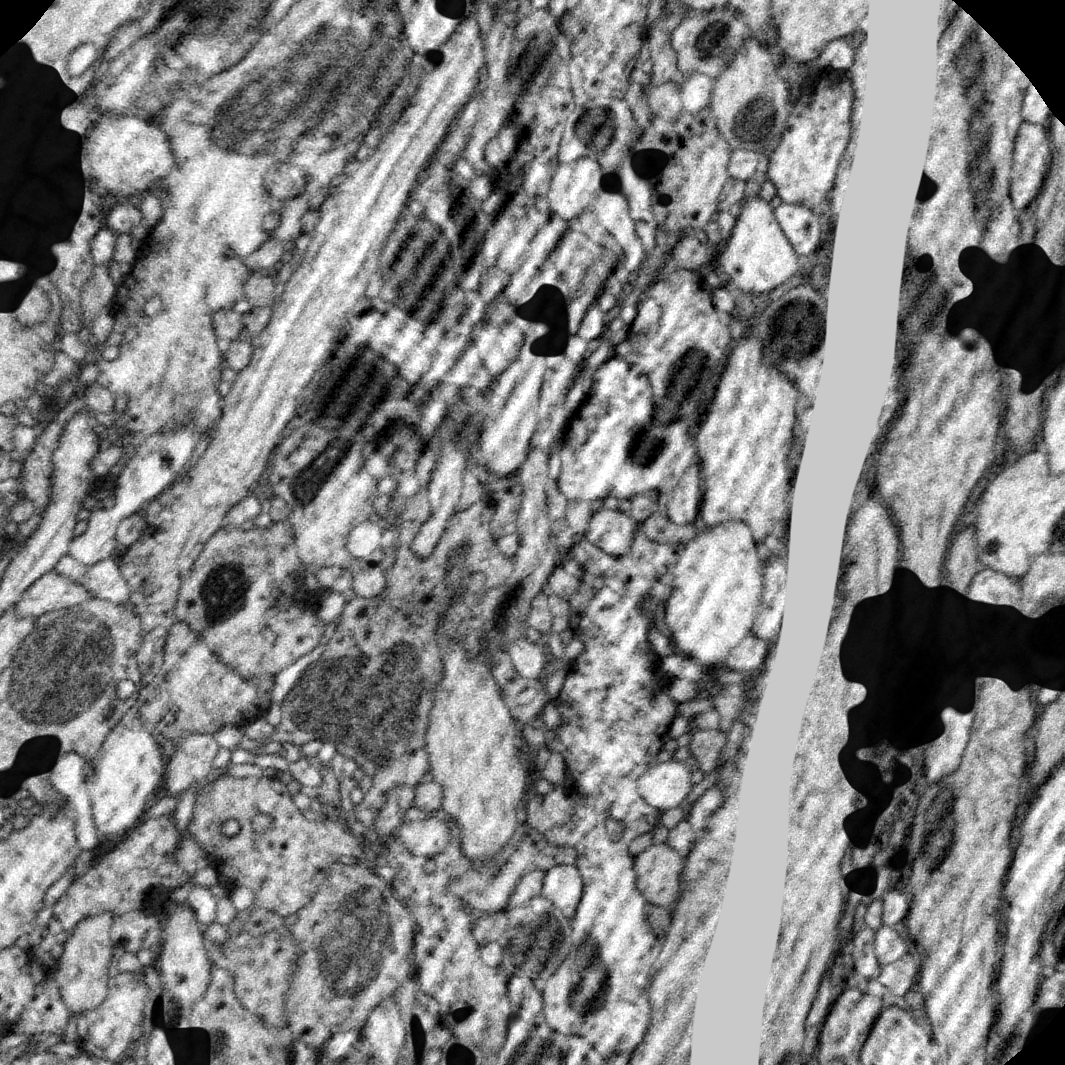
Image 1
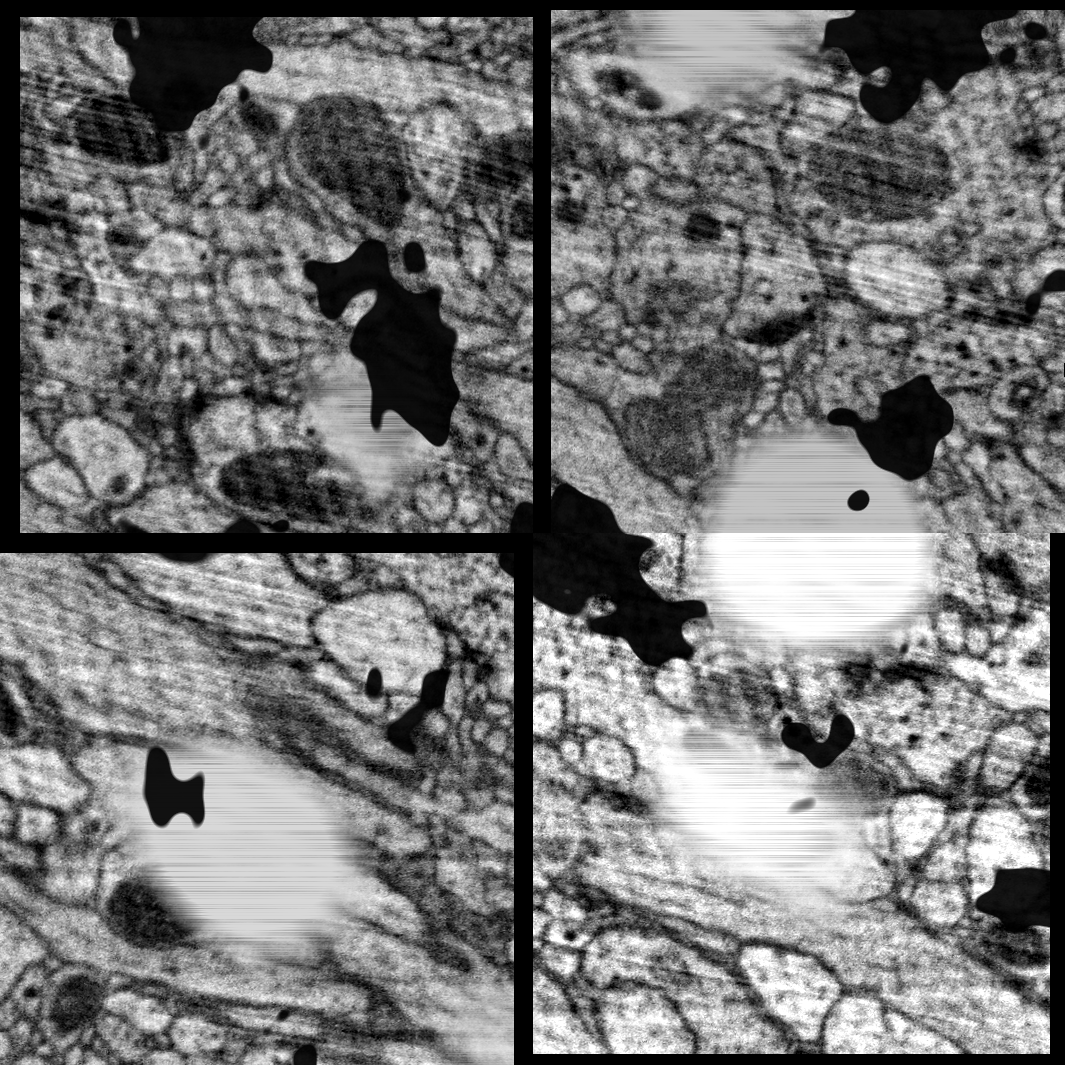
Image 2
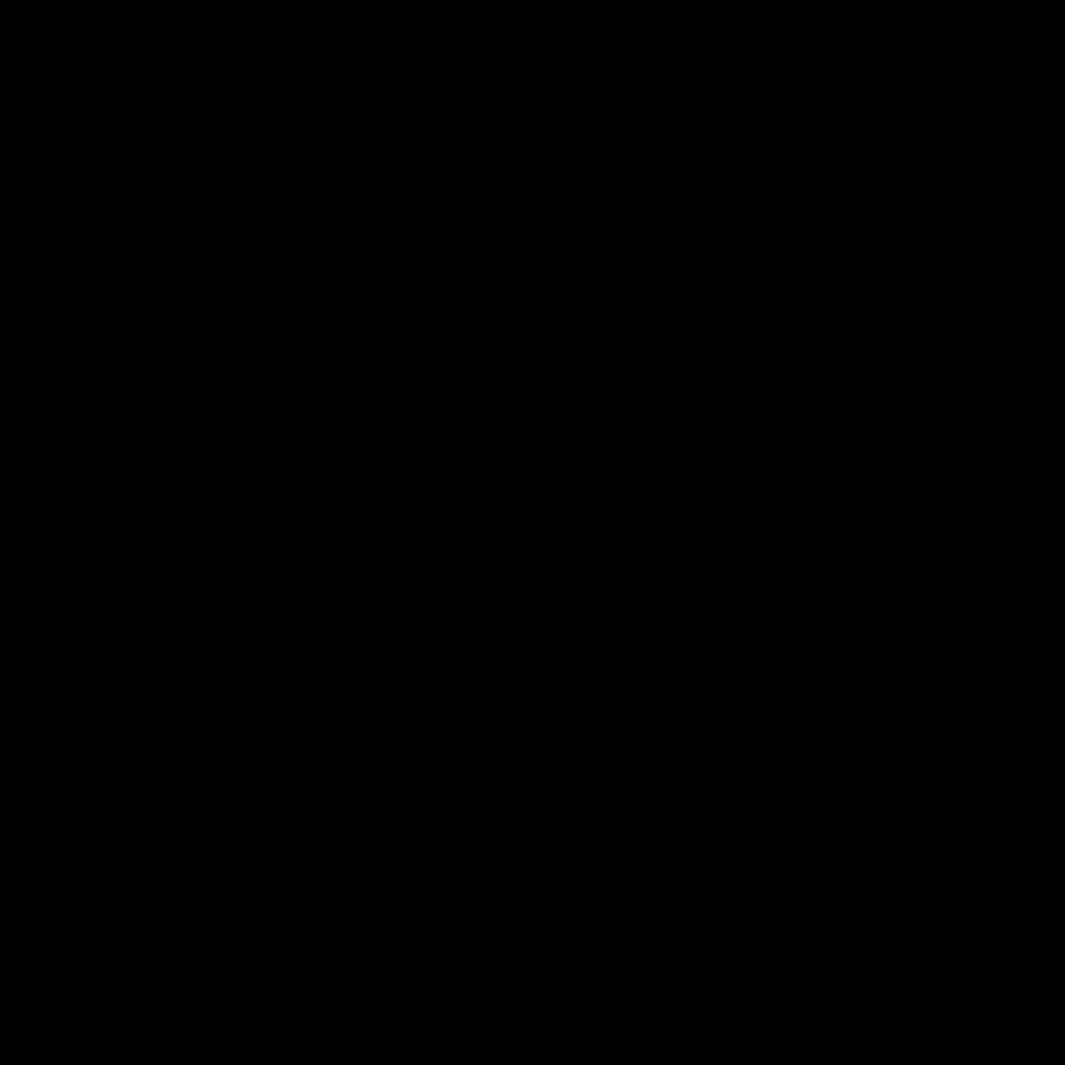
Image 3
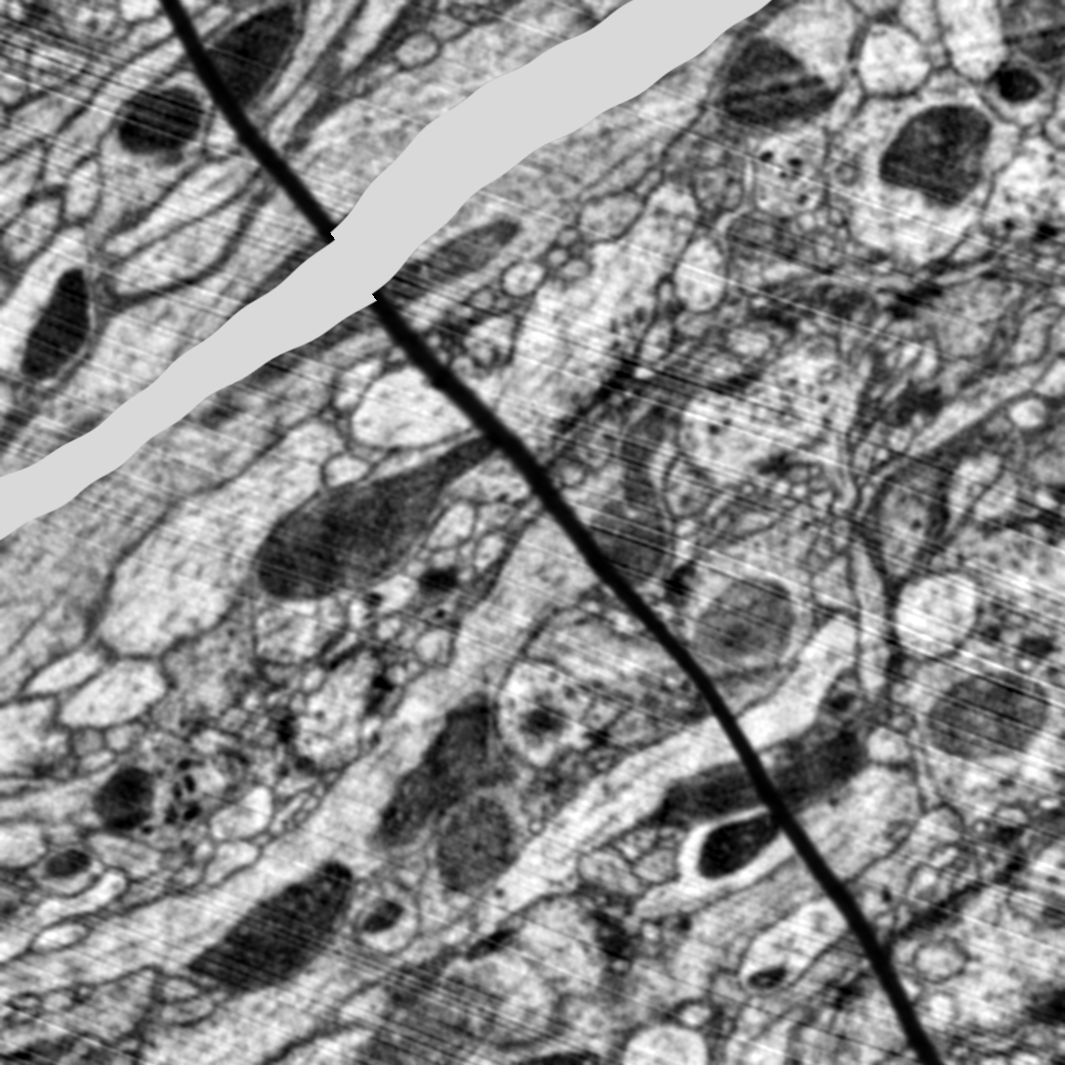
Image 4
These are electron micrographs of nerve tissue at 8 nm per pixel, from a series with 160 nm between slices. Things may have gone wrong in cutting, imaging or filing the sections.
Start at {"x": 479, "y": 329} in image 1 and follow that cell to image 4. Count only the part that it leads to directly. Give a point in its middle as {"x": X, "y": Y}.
{"x": 431, "y": 648}

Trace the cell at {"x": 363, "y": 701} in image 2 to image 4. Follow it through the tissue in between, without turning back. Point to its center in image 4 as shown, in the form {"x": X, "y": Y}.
{"x": 349, "y": 387}

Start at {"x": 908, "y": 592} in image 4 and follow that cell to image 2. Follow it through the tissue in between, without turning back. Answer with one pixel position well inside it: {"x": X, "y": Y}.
{"x": 896, "y": 281}

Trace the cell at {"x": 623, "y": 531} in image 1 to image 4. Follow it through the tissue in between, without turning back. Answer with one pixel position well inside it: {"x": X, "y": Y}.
{"x": 454, "y": 525}

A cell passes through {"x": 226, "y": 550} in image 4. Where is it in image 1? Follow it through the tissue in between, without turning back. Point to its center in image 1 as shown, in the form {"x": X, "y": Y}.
{"x": 745, "y": 444}

